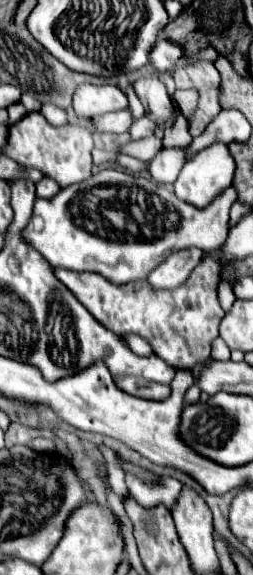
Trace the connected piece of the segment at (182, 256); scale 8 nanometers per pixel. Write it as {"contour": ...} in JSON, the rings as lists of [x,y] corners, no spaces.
{"contour":[[[201,249],[175,251],[171,253],[171,257],[167,257],[167,261],[163,261],[149,273],[149,283],[155,289],[175,289],[187,281],[189,273],[197,267],[201,259],[203,259]]]}

